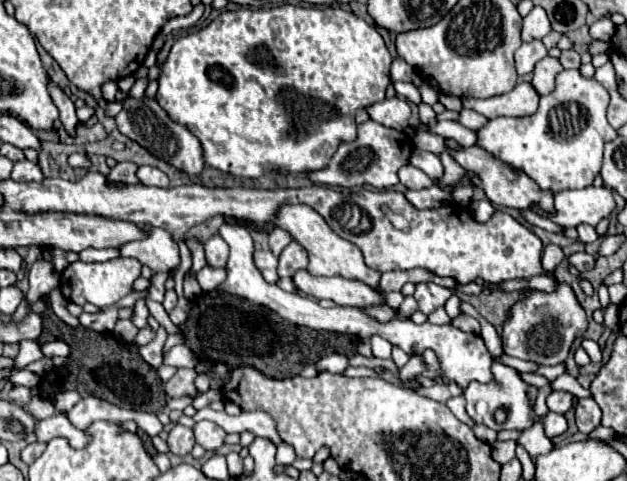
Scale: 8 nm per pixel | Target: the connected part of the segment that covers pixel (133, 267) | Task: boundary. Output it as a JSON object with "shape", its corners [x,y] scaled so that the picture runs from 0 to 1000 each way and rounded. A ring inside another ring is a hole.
{"shape":[[[180,538],[167,547],[113,547],[100,568],[97,568],[97,609],[104,613],[107,626],[136,634],[136,630],[152,630],[158,638],[174,638],[183,634],[193,617],[199,617],[212,601],[212,584],[225,572],[225,547],[219,538]]]}

